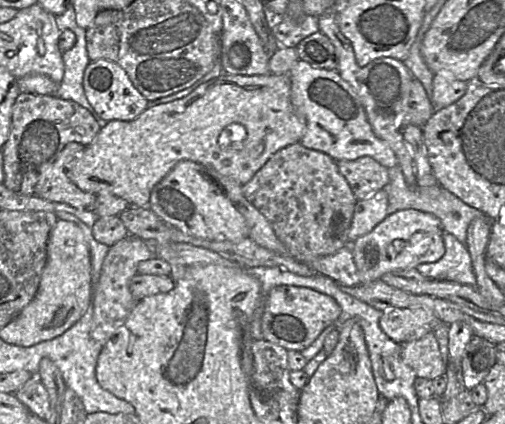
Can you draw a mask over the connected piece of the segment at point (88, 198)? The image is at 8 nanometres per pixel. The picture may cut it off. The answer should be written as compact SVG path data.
M77 142L65 145L56 161L39 178L34 195L65 203L82 211L95 212L97 195L79 189L67 176L67 170L84 146Z

